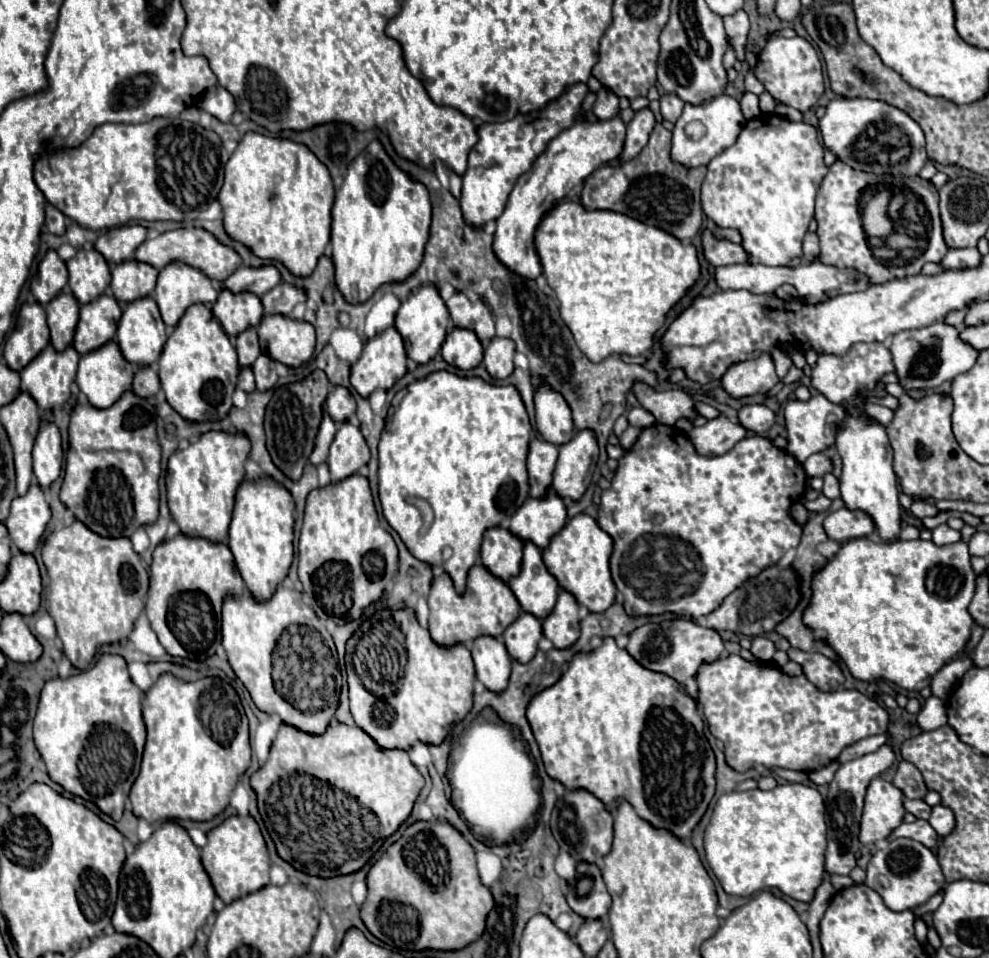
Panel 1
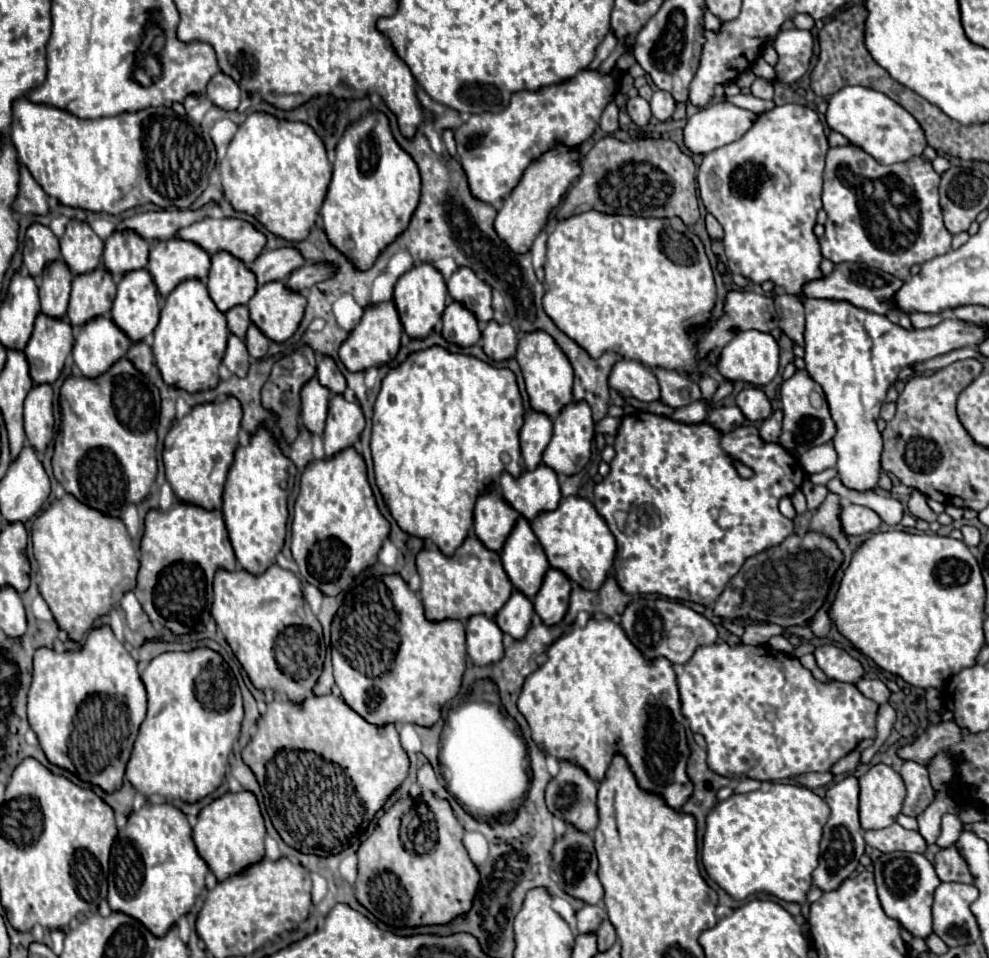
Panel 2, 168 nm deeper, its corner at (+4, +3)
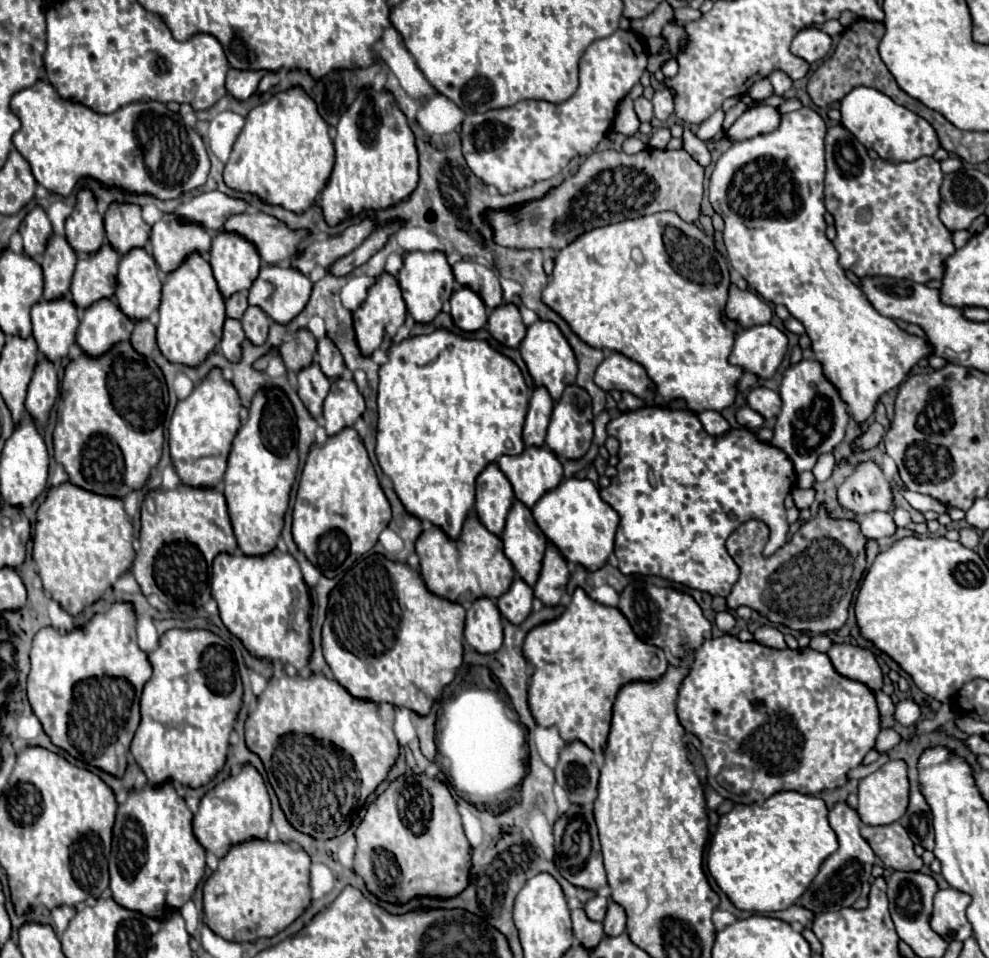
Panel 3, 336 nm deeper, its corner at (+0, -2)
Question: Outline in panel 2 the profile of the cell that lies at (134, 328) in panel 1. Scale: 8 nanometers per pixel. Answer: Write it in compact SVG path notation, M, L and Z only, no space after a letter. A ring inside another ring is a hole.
M134 269L118 279L118 291L110 313L114 323L132 341L140 341L154 331L160 319L158 289L146 269Z

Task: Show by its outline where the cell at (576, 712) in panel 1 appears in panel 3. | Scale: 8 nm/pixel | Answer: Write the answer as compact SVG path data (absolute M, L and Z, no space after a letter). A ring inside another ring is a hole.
M582 588L574 592L572 602L566 606L566 612L558 620L540 624L528 632L524 640L524 656L536 666L532 674L532 684L528 686L528 706L536 724L544 728L554 726L558 728L566 744L580 740L592 752L604 752L606 748L612 708L620 688L632 680L658 680L668 670L664 650L658 650L656 646L646 646L642 640L638 640L618 608L608 608L590 600Z

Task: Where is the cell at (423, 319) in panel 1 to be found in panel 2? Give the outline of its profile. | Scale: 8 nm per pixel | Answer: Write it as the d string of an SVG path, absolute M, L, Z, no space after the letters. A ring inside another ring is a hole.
M416 263L412 265L394 285L394 301L404 325L404 331L412 339L424 339L440 321L440 315L446 307L446 281L442 273L432 263Z

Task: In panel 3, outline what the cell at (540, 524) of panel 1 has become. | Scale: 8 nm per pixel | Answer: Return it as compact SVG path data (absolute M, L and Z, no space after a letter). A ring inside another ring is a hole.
M526 448L520 456L502 456L498 468L512 484L514 496L528 508L562 482L562 464L548 448Z

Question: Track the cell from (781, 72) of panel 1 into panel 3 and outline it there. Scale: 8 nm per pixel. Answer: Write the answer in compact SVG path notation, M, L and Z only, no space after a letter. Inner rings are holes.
M804 28L794 36L790 50L794 56L812 64L826 56L826 52L830 50L830 44L832 44L830 36L824 34L820 28Z

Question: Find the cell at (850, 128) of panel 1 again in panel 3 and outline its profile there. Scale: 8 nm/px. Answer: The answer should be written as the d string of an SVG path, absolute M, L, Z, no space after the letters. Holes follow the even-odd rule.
M858 86L852 92L848 92L840 100L840 114L842 114L842 120L840 120L842 126L850 134L854 134L862 146L866 146L868 150L874 150L886 162L892 162L892 164L912 162L922 156L932 156L940 148L934 128L924 118L896 104L892 98L888 98L886 94L874 88Z

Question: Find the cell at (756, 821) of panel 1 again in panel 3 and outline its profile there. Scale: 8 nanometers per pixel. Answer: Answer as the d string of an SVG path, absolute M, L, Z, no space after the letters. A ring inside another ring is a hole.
M778 792L762 804L736 804L728 814L720 816L718 828L708 848L708 872L720 886L720 890L740 910L748 912L774 912L786 910L798 902L808 890L820 864L838 848L836 834L828 822L828 808L824 800L800 794Z

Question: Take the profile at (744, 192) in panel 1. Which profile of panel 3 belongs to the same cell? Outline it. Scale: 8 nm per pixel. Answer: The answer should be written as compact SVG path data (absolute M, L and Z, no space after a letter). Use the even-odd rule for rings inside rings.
M800 108L782 114L776 130L744 142L734 142L718 158L710 176L708 198L714 212L720 214L726 224L724 246L732 268L764 300L784 304L790 314L804 324L806 334L812 340L814 358L822 364L824 376L848 406L850 418L862 426L876 410L880 396L892 388L898 388L920 358L932 356L934 348L928 340L900 330L892 318L880 316L870 302L866 302L862 290L858 290L858 286L844 276L844 270L838 264L838 252L824 234L824 136L826 122L818 112Z

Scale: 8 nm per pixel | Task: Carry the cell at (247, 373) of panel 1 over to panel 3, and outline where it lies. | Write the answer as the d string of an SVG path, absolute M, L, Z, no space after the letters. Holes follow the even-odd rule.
M228 318L224 322L224 334L220 342L220 352L228 362L240 362L242 360L242 344L246 336L242 330L242 324L238 320Z

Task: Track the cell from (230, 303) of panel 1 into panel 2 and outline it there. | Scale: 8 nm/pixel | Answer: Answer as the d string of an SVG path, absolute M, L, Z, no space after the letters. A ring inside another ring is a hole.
M218 251L212 255L206 287L216 307L220 311L228 311L234 305L246 305L256 293L258 283L250 267L244 265L238 257L226 251Z

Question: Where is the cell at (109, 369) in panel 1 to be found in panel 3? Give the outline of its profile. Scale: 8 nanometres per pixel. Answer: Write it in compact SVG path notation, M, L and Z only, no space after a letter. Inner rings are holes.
M98 300L82 312L76 344L90 358L104 356L114 344L130 338L134 322L126 318L114 300Z

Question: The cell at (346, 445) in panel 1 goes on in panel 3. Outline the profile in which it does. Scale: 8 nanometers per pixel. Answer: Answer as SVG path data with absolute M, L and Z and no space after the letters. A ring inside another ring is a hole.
M332 380L330 392L324 400L324 428L328 436L336 436L344 428L354 426L354 422L364 414L364 410L364 398L358 392L354 380Z

